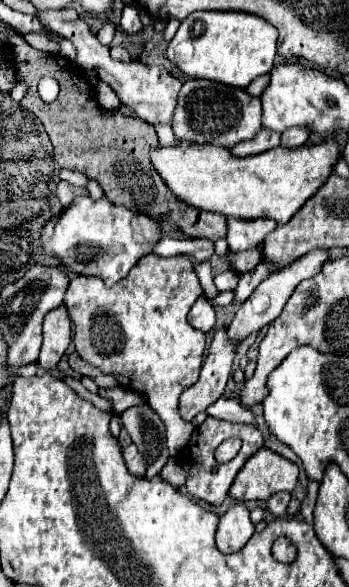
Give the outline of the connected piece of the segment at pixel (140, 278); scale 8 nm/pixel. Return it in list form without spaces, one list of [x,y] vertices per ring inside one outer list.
[[[146,254],[144,258],[140,258],[140,262],[136,262],[128,276],[114,286],[106,286],[100,278],[94,276],[74,276],[64,298],[64,306],[74,324],[74,346],[80,358],[100,368],[104,374],[114,376],[118,384],[126,384],[122,386],[124,390],[132,390],[148,398],[148,404],[166,424],[170,456],[180,456],[194,434],[192,422],[182,420],[178,414],[178,398],[188,386],[198,380],[206,348],[204,332],[194,329],[186,320],[194,300],[200,295],[206,296],[194,272],[194,266],[188,264],[188,260],[190,258],[184,254],[172,258]]]

